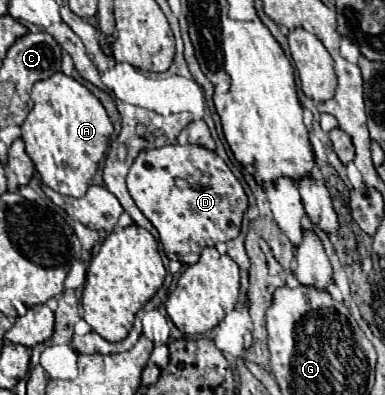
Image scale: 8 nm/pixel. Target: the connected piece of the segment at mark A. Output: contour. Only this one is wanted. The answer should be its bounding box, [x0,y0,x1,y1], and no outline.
[21,72,113,198]

